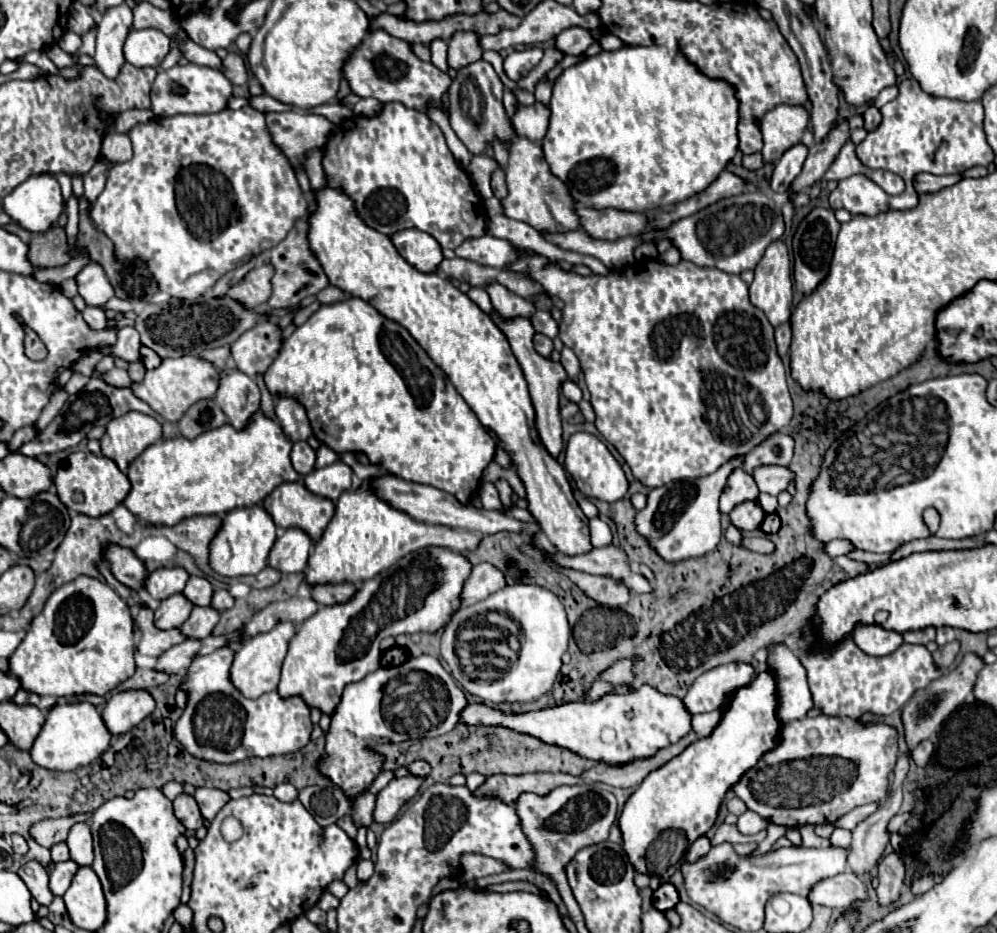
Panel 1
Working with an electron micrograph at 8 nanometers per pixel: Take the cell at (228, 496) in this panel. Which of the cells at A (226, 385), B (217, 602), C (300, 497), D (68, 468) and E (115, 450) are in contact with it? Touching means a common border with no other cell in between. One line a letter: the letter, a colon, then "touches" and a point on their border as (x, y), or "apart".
A: touches (245, 426)
B: apart
C: touches (278, 486)
D: touches (130, 487)
E: touches (142, 452)

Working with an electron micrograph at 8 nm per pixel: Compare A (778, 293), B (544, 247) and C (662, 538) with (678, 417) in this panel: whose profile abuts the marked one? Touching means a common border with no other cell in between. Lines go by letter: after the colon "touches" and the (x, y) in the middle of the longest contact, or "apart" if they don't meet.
A: touches (758, 308)
B: touches (545, 257)
C: touches (698, 477)

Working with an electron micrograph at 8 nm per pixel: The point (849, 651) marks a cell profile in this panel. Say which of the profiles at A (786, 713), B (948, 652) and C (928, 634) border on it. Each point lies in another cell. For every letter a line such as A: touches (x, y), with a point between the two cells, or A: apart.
A: touches (805, 675)
B: touches (935, 664)
C: touches (914, 643)

